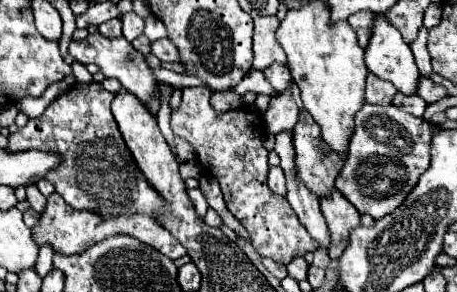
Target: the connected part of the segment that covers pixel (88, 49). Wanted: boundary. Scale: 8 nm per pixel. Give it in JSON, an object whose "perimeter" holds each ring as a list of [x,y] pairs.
{"perimeter":[[[95,33],[95,35],[89,35],[87,39],[83,41],[71,41],[69,45],[69,53],[75,61],[87,65],[87,63],[95,63],[99,67],[99,71],[105,75],[105,77],[115,77],[127,91],[131,91],[133,95],[139,97],[141,103],[151,103],[157,93],[157,81],[155,81],[155,75],[153,75],[153,69],[147,65],[145,61],[145,55],[139,53],[125,37],[119,37],[119,39],[107,39],[103,37],[101,33]]]}

